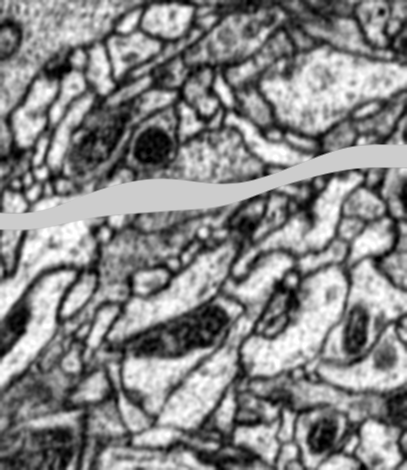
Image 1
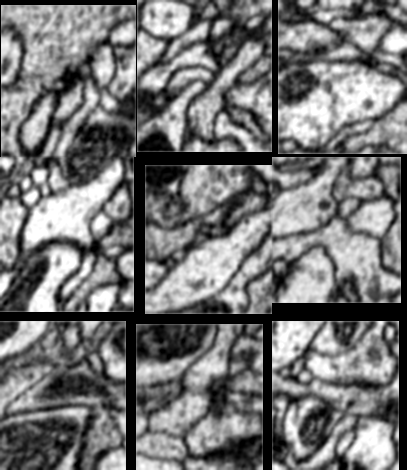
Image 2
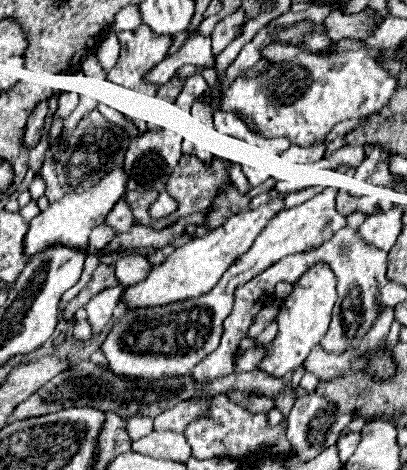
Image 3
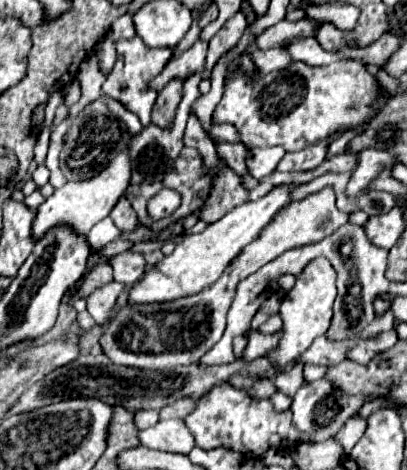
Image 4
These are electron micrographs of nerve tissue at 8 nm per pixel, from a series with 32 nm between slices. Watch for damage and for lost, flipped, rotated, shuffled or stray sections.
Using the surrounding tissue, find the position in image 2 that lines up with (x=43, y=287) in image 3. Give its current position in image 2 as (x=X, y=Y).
(x=44, y=276)

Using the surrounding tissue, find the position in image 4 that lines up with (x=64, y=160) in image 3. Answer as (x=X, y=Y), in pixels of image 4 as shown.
(x=68, y=150)

